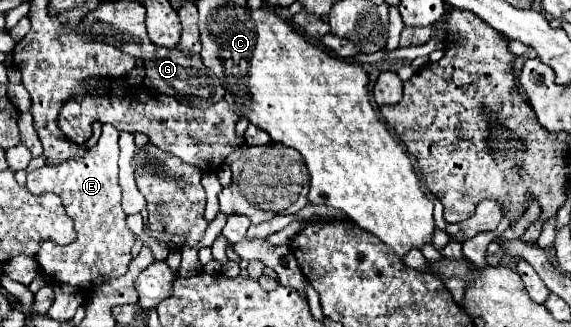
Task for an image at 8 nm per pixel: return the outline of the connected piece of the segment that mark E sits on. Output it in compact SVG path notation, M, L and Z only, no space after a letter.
M114 125L102 127L102 137L86 157L64 161L60 167L42 167L28 175L26 187L34 195L56 193L62 199L66 213L74 219L76 237L70 245L58 245L46 239L36 253L36 263L46 277L86 293L128 271L132 259L130 249L136 239L126 227L126 213L120 205L118 129Z

